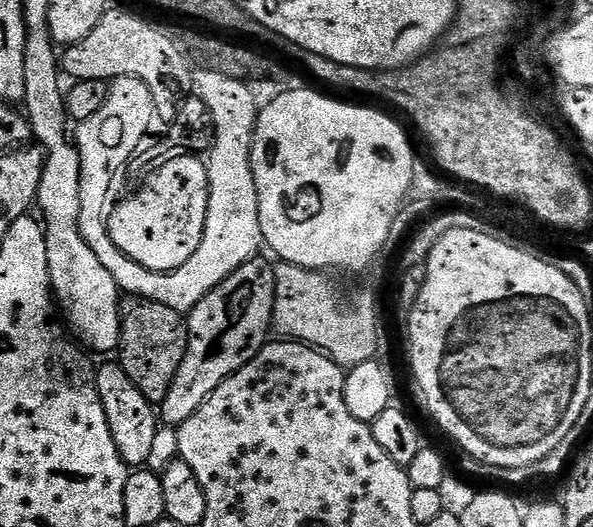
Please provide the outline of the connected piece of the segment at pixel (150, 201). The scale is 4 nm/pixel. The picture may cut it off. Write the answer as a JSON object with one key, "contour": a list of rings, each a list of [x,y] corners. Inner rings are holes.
{"contour":[[[192,155],[165,161],[140,191],[120,202],[107,216],[107,232],[116,248],[146,271],[170,274],[196,253],[207,221],[209,168]]]}

